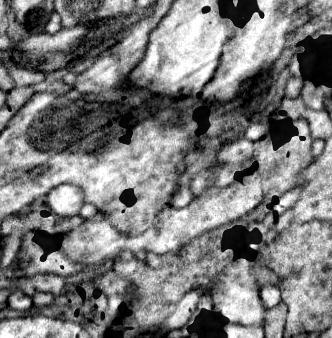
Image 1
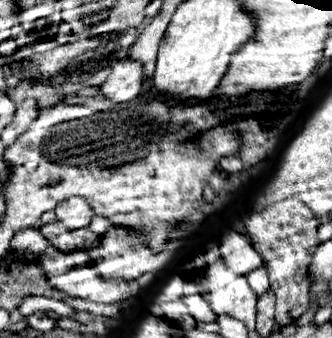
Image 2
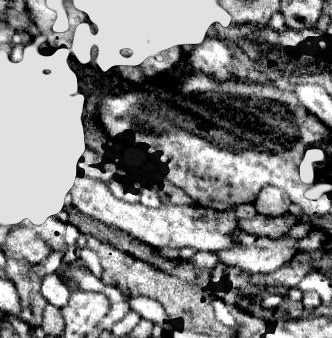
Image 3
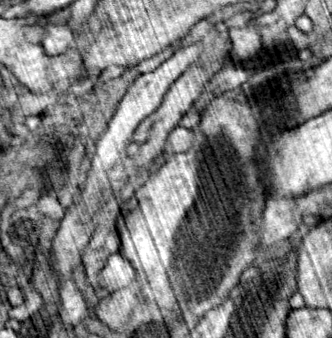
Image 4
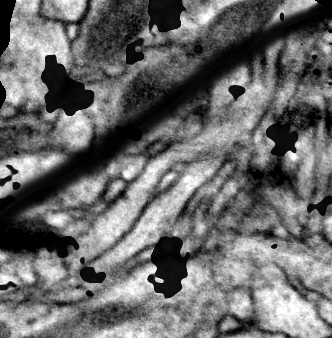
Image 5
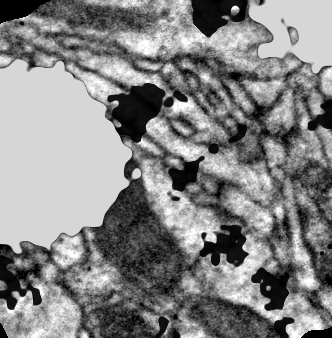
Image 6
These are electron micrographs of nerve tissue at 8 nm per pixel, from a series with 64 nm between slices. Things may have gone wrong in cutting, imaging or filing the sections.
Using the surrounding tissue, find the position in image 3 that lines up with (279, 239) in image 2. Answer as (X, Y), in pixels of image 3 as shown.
(33, 259)

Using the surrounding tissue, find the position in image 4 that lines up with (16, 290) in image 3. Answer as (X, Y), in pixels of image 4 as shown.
(66, 5)

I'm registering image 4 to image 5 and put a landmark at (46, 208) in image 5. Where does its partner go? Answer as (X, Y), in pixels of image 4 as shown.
(253, 82)

